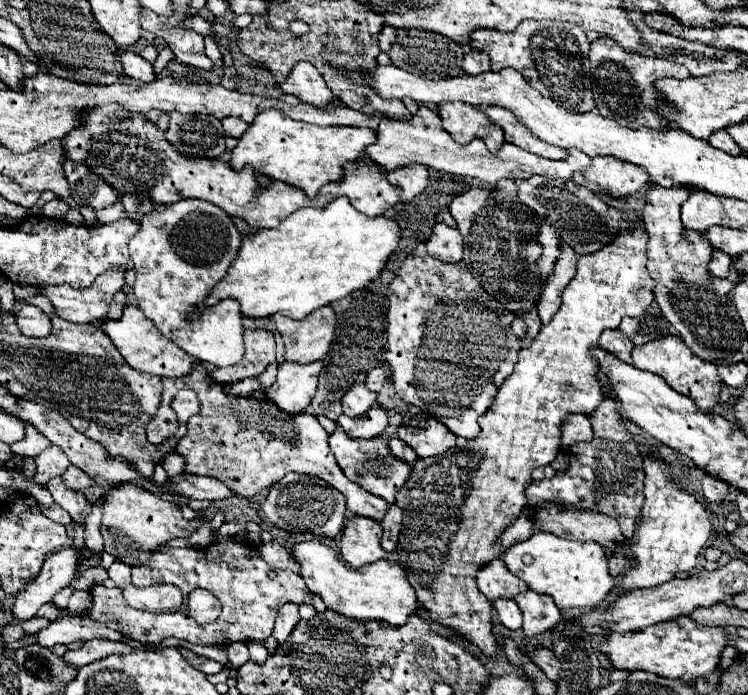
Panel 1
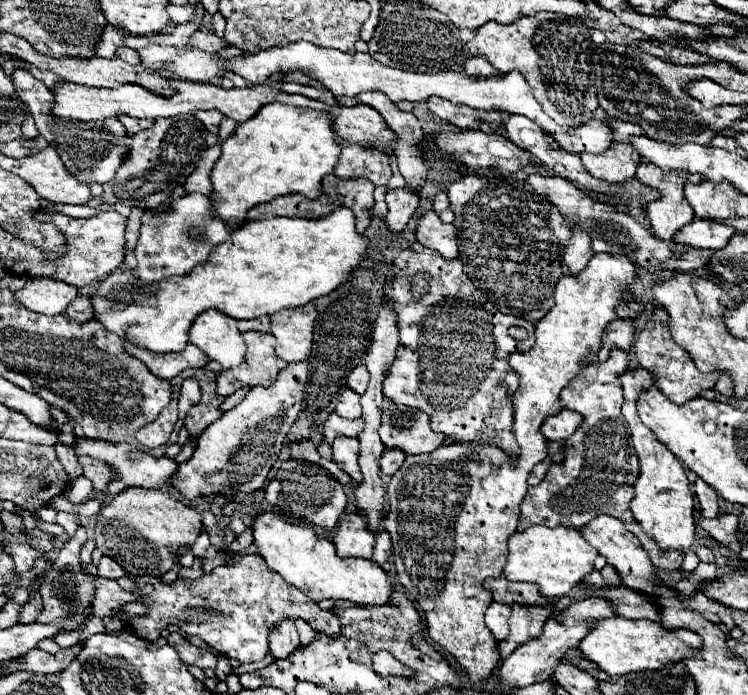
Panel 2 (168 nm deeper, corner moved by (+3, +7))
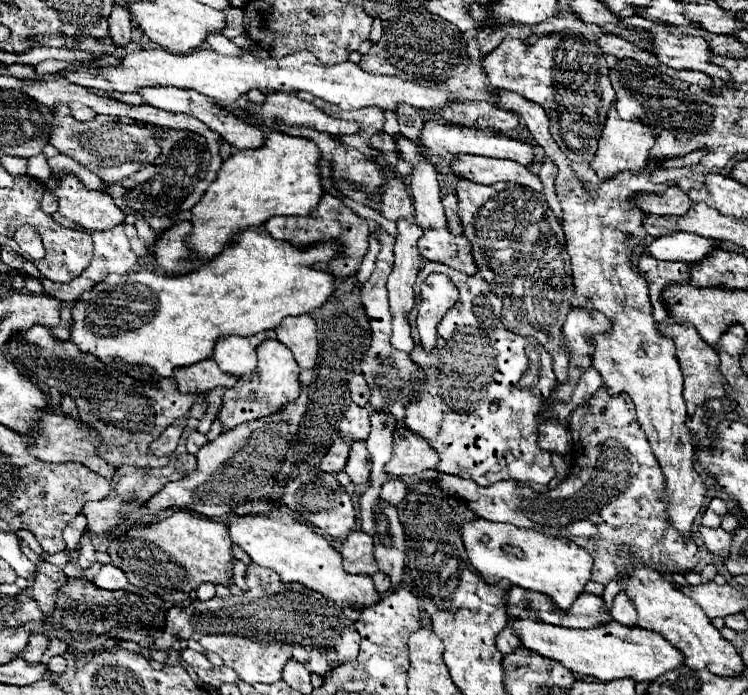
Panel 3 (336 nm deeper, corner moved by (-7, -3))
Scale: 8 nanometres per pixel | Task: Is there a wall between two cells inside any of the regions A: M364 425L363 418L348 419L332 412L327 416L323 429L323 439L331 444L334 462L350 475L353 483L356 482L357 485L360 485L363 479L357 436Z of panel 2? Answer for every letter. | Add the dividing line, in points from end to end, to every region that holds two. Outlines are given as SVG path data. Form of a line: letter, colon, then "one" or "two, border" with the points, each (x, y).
A: two, border (356, 437), (338, 435), (331, 443)

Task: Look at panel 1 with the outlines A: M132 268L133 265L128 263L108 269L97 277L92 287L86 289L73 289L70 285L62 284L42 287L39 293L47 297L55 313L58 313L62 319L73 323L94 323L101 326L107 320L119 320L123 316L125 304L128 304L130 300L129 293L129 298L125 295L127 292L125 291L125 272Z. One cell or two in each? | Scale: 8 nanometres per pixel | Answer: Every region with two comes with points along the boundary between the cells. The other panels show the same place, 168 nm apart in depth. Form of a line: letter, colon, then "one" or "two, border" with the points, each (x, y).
A: two, border (124, 289), (119, 290), (111, 298), (106, 311), (107, 314), (93, 322)

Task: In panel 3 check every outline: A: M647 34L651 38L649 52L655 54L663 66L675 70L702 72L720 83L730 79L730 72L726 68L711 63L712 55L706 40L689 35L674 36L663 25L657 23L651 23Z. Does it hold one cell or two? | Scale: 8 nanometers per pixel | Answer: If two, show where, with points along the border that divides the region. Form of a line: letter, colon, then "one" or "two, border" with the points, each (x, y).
A: one

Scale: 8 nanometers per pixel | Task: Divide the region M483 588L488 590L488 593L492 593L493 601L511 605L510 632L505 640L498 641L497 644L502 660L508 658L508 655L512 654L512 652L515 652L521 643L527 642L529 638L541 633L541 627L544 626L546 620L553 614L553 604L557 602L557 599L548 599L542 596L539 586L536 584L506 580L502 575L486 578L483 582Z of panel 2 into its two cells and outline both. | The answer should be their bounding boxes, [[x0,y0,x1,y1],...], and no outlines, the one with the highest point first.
[[483,575,557,605],[497,603,553,659]]

